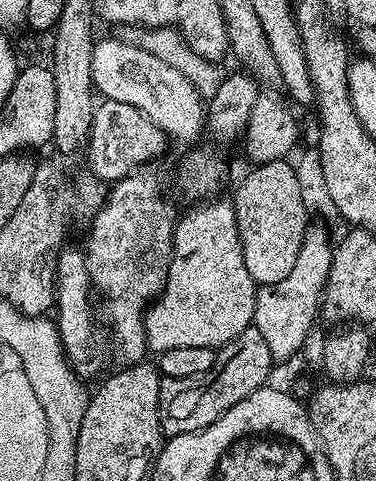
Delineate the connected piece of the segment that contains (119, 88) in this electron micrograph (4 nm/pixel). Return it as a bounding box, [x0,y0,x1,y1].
[92,38,205,142]

